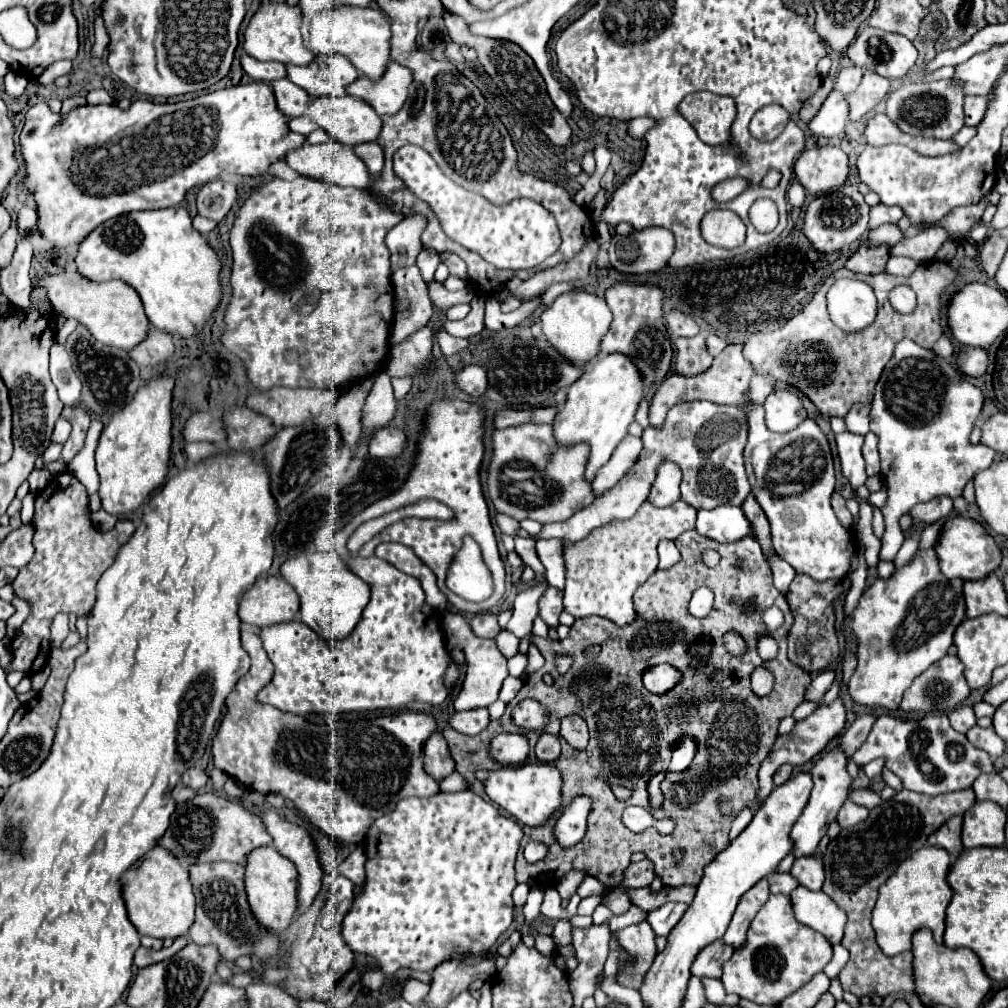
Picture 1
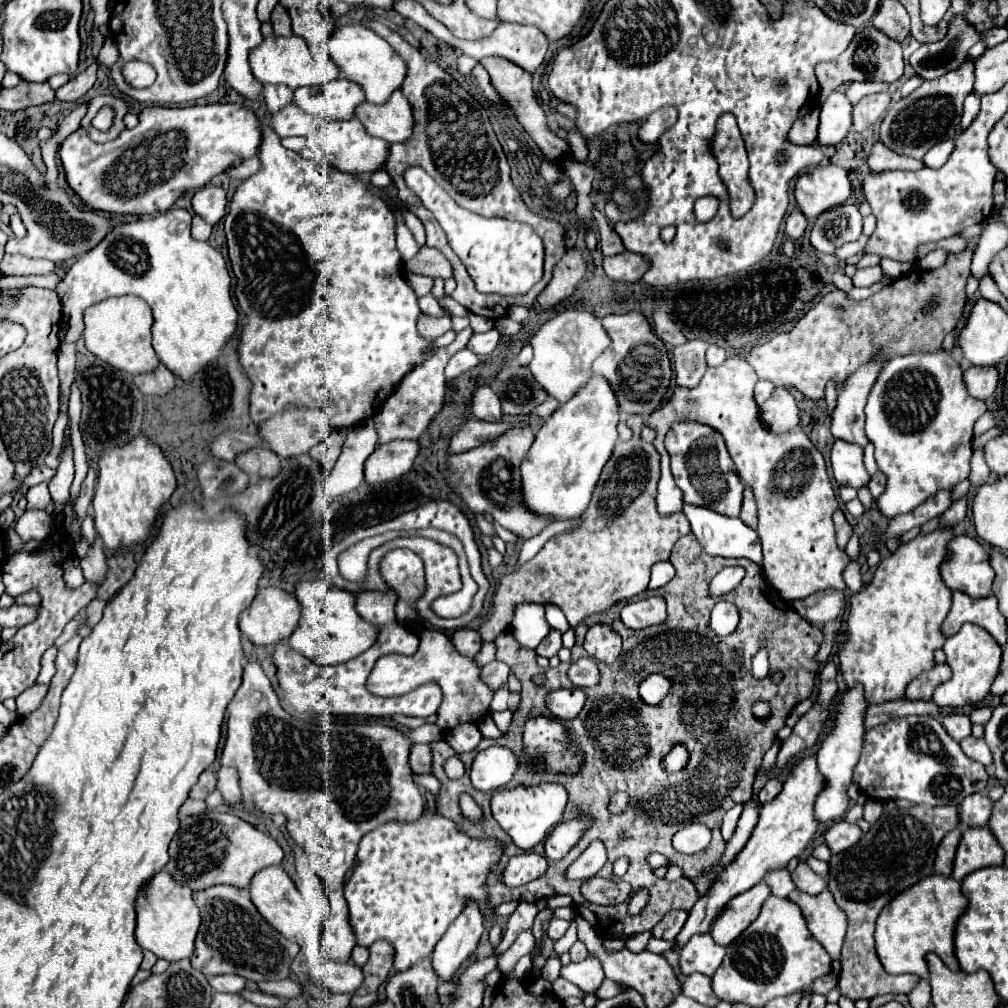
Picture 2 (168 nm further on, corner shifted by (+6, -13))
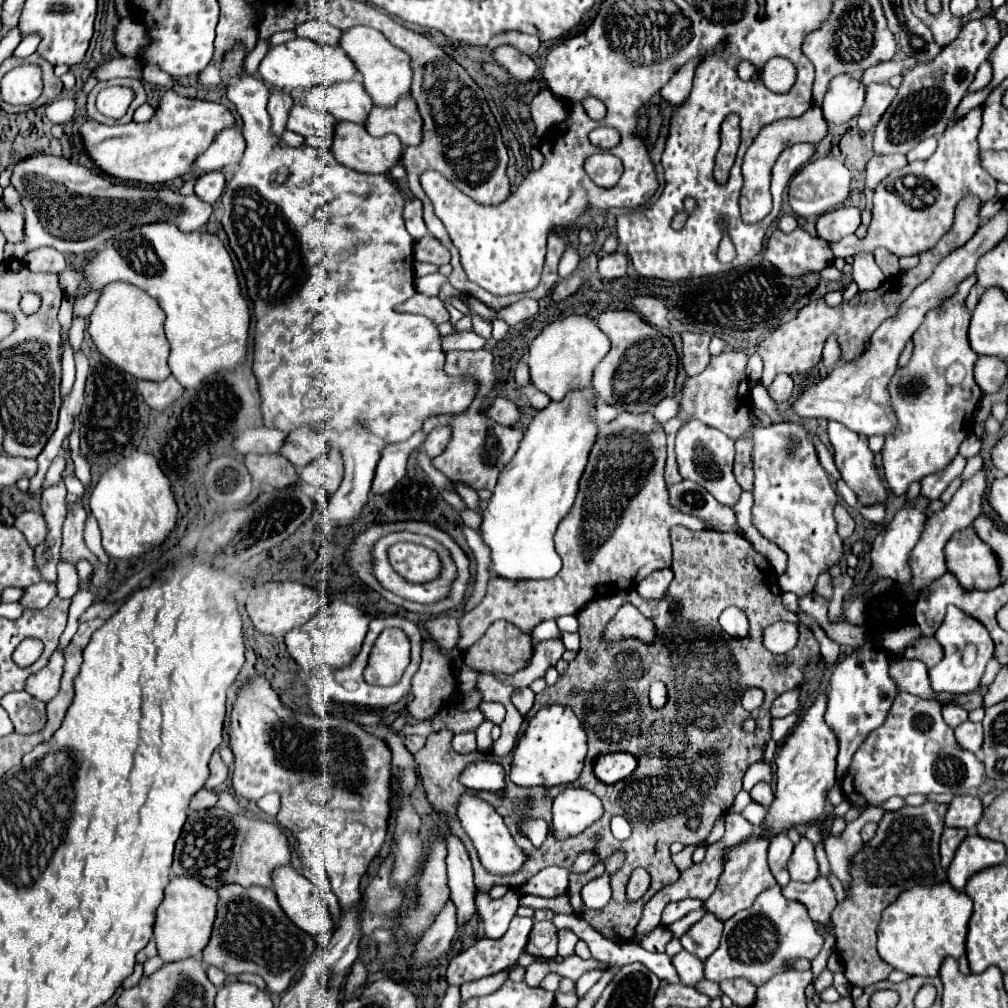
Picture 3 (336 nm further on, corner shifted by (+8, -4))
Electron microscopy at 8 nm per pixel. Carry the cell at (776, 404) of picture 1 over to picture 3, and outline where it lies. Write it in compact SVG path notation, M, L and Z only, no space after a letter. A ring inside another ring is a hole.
M781 373L781 375L775 377L775 381L771 383L771 387L767 387L767 391L769 391L769 397L771 397L773 401L781 403L781 401L789 401L789 399L791 399L793 387L795 387L795 383L793 383L791 375Z

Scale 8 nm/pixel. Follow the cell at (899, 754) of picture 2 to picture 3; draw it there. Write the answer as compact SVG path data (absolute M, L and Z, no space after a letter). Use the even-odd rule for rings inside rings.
M901 691L887 721L873 731L853 755L853 763L841 781L841 789L851 807L863 811L867 807L879 807L895 795L965 795L983 783L983 775L983 763L955 741L953 729L941 717L941 705L935 699L921 699Z

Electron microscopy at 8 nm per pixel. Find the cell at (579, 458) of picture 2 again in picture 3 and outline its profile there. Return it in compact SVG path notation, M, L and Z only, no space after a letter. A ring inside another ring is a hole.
M589 389L573 391L563 401L551 401L545 409L541 409L531 425L527 427L519 451L515 457L505 465L505 469L499 475L499 481L493 489L493 497L489 499L489 507L481 513L481 527L479 535L483 543L491 549L491 573L501 579L509 581L527 581L527 579L551 579L561 569L561 559L555 553L553 547L553 535L557 529L557 523L569 513L575 495L577 485L583 475L583 469L589 459L591 445L595 443L597 425L593 423L593 411L595 403L591 399Z

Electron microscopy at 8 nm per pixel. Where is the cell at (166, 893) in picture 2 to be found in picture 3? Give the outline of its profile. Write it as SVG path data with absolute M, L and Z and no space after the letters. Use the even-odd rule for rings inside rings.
M171 877L171 883L165 889L165 899L157 909L157 919L153 927L159 957L165 963L195 957L205 949L205 945L211 939L217 901L217 891L209 889L201 881L195 881L193 877Z

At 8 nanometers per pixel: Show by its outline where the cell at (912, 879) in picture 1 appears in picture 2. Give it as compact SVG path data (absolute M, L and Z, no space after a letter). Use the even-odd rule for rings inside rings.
M933 874L913 884L909 890L893 896L877 918L875 944L877 956L889 974L917 974L927 978L925 954L935 952L951 970L959 970L953 954L953 930L957 918L965 912L967 898L961 894L961 884L951 876Z

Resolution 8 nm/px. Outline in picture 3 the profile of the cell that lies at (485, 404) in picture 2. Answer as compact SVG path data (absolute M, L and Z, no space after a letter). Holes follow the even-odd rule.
M497 397L493 401L493 405L487 409L487 415L493 421L497 421L501 425L507 425L507 427L515 427L519 423L519 419L521 419L519 407L515 403L511 403L509 399L503 399L503 397Z

